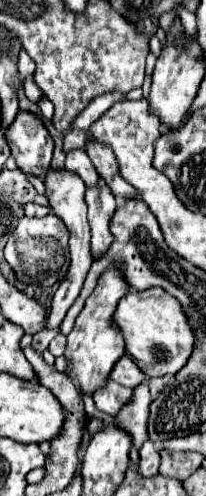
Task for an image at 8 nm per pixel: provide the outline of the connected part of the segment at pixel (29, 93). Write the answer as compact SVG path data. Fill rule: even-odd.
M32 75L26 77L26 81L24 81L24 91L26 91L26 97L28 97L32 103L38 103L38 101L44 97L44 93L38 89L38 85L34 85Z

